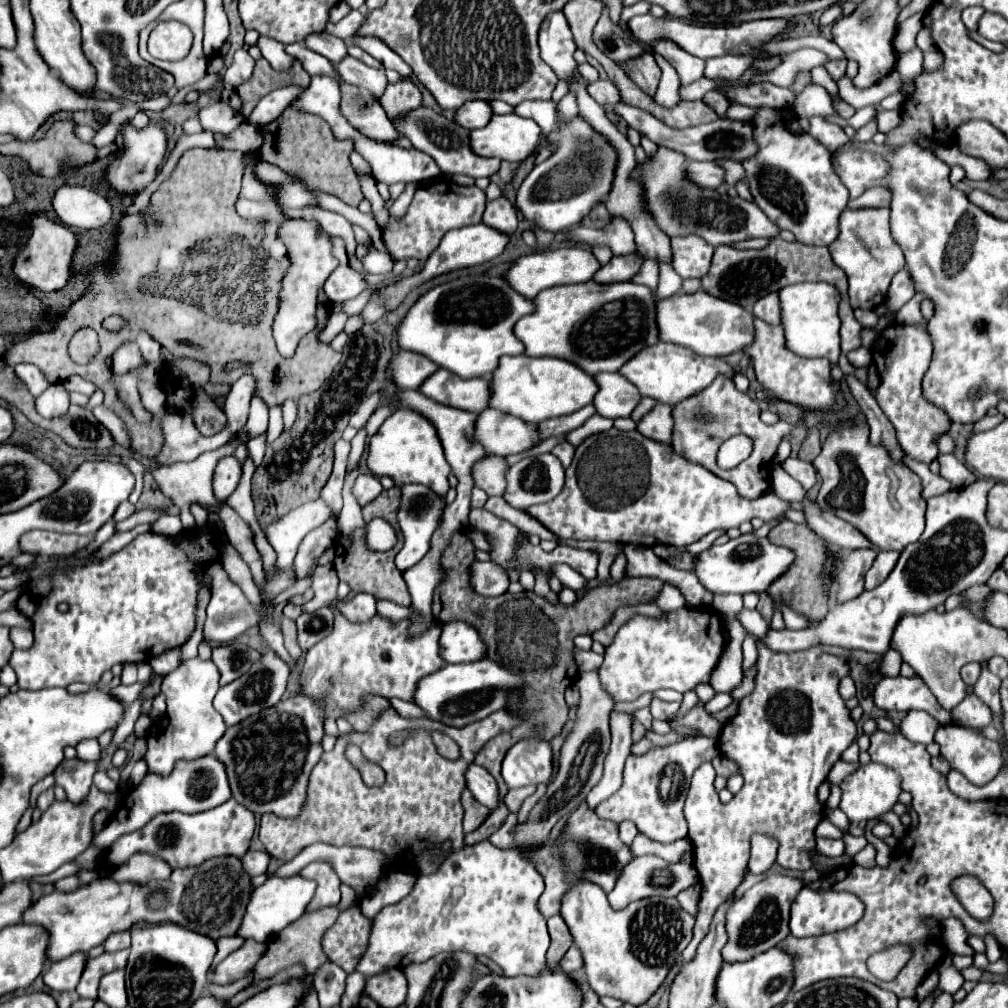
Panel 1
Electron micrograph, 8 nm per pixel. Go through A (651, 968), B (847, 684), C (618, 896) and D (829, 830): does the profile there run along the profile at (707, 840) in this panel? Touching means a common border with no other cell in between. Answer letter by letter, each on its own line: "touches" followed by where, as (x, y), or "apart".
A: touches (691, 938)
B: touches (838, 689)
C: touches (697, 872)
D: touches (817, 826)

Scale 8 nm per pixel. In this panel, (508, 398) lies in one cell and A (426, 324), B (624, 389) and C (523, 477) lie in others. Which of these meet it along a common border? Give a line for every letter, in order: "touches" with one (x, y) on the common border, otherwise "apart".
A: touches (504, 355)
B: touches (597, 390)
C: apart

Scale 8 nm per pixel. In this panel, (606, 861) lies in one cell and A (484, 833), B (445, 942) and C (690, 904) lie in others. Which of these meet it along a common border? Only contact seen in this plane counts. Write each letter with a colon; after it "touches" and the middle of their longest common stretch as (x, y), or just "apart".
A: touches (499, 828)
B: touches (534, 868)
C: apart

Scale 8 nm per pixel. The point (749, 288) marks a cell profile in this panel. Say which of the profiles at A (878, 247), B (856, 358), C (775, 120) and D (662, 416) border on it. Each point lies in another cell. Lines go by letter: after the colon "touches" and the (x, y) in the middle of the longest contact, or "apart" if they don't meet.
A: touches (845, 275)
B: touches (854, 349)
C: touches (811, 245)
D: apart

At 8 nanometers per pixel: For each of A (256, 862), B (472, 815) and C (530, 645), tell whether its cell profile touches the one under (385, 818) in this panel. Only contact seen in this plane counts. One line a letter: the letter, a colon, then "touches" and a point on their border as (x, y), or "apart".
A: touches (268, 854)
B: touches (463, 810)
C: touches (498, 735)

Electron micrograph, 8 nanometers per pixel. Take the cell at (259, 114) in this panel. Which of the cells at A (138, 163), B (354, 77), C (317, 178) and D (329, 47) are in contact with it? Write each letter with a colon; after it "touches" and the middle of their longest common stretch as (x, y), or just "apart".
A: apart
B: apart
C: touches (277, 118)
D: apart

